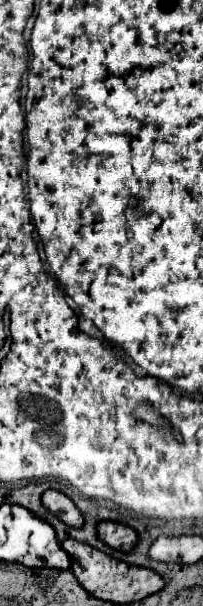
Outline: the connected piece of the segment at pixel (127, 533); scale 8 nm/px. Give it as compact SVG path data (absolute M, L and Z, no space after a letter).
M98 522L98 538L108 544L112 550L128 552L134 548L138 536L130 526L118 524L118 522Z

